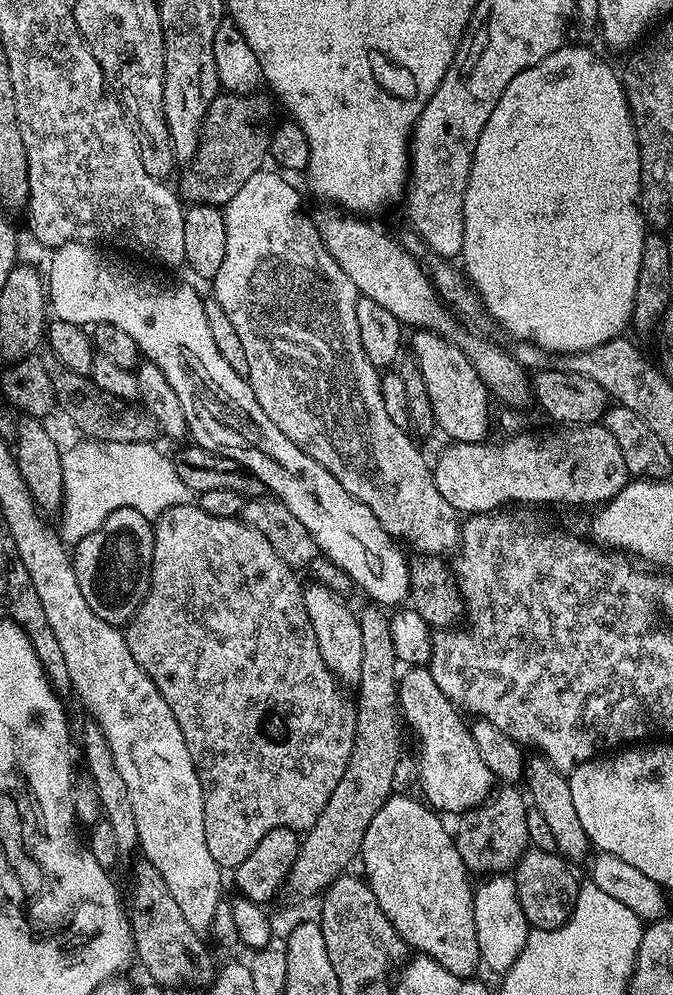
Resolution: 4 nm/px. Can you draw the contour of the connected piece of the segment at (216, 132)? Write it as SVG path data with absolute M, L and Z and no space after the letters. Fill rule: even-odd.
M225 91L210 102L210 110L206 110L206 118L200 127L198 150L194 158L187 161L185 168L188 169L180 176L178 195L181 201L189 205L226 206L230 198L242 190L246 178L265 167L272 128L264 121L264 116L271 114L273 101L258 95Z

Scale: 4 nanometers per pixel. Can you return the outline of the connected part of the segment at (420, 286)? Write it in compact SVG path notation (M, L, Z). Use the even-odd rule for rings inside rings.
M334 208L325 209L313 215L312 221L328 253L345 270L357 293L385 307L401 325L451 337L455 322L453 313L439 300L427 271L422 271L421 266L388 235L360 221L363 219Z

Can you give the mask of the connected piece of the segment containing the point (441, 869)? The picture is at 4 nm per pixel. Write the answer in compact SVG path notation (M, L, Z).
M399 794L389 797L374 818L370 819L365 837L362 838L358 860L359 863L364 863L363 875L374 898L378 898L378 906L382 906L382 914L390 918L394 930L409 949L438 962L443 968L450 970L450 974L472 978L477 975L476 967L479 969L482 961L474 930L474 888L471 883L468 885L470 873L464 867L460 851L456 849L453 833L444 829L444 824L440 821L443 819L427 803L417 800L412 796Z

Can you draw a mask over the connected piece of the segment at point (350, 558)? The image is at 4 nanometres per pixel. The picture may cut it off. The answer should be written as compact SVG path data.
M83 241L74 243L66 243L62 247L55 249L52 253L50 268L46 271L46 290L48 293L48 302L50 310L57 319L70 322L71 324L80 327L95 326L98 324L113 324L121 330L126 330L126 334L130 334L130 338L134 338L134 342L139 346L141 353L151 363L158 366L158 370L162 370L162 374L166 374L166 382L170 382L170 386L174 390L174 394L178 394L178 402L182 402L182 410L186 414L186 422L188 430L193 440L199 447L210 450L214 454L222 454L226 458L234 458L234 462L238 462L247 468L249 472L254 473L258 479L262 481L265 489L275 499L280 500L288 507L290 514L294 514L294 518L298 518L298 522L302 522L302 526L306 526L306 530L310 530L310 534L314 538L317 549L323 555L328 556L330 562L341 568L349 575L353 585L356 588L360 587L366 595L369 596L369 601L375 602L377 605L385 606L384 604L396 604L392 606L400 606L408 600L408 587L410 586L410 578L408 577L408 562L409 557L404 556L405 549L381 526L378 518L374 518L374 514L362 502L355 500L346 489L342 486L342 482L338 482L338 478L334 478L334 474L330 474L330 470L326 470L318 462L314 462L314 458L310 458L298 446L294 446L294 442L290 442L290 438L286 438L286 434L282 434L282 430L278 430L278 426L274 426L274 422L270 422L270 418L266 418L266 414L262 410L262 406L258 406L258 398L254 398L254 390L248 385L245 377L239 376L234 370L234 366L230 366L230 362L226 362L226 358L222 358L222 354L218 354L218 346L214 346L214 337L210 334L210 322L206 322L206 314L204 313L204 300L199 296L194 289L188 284L168 284L165 288L159 288L156 284L143 284L136 276L131 276L128 272L123 272L120 268L115 268L112 264L107 264L98 253L95 252L95 247Z

